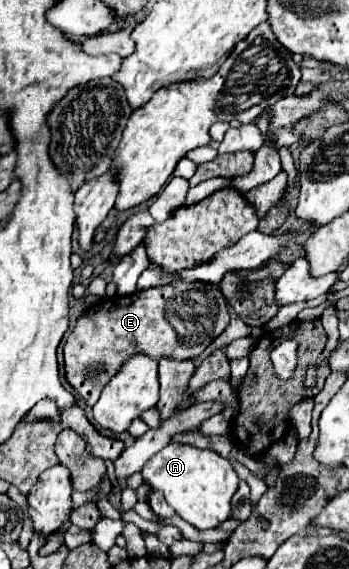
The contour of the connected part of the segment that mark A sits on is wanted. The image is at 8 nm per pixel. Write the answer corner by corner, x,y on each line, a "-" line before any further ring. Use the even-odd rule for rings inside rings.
168,443
142,469
144,481
160,491
174,511
198,529
218,527
230,517
230,499
238,491
240,477
232,463
212,449
198,449
188,443

